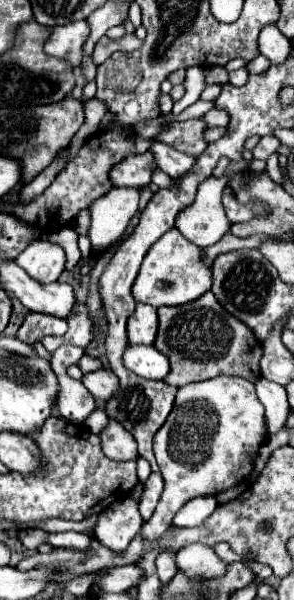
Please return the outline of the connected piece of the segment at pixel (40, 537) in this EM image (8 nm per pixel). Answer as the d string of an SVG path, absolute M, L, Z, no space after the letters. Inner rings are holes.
M38 529L18 531L18 541L20 541L24 547L28 547L28 549L36 549L36 547L44 541L46 535L48 535L46 531L38 531Z

